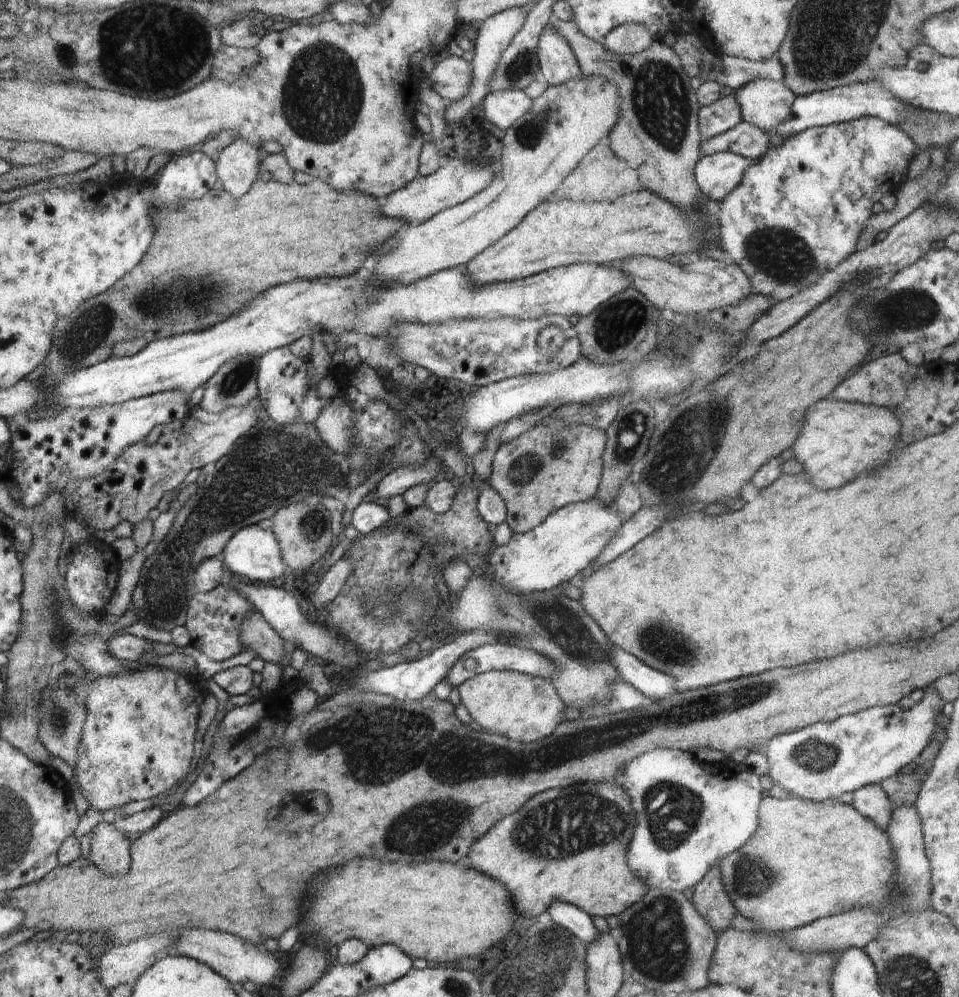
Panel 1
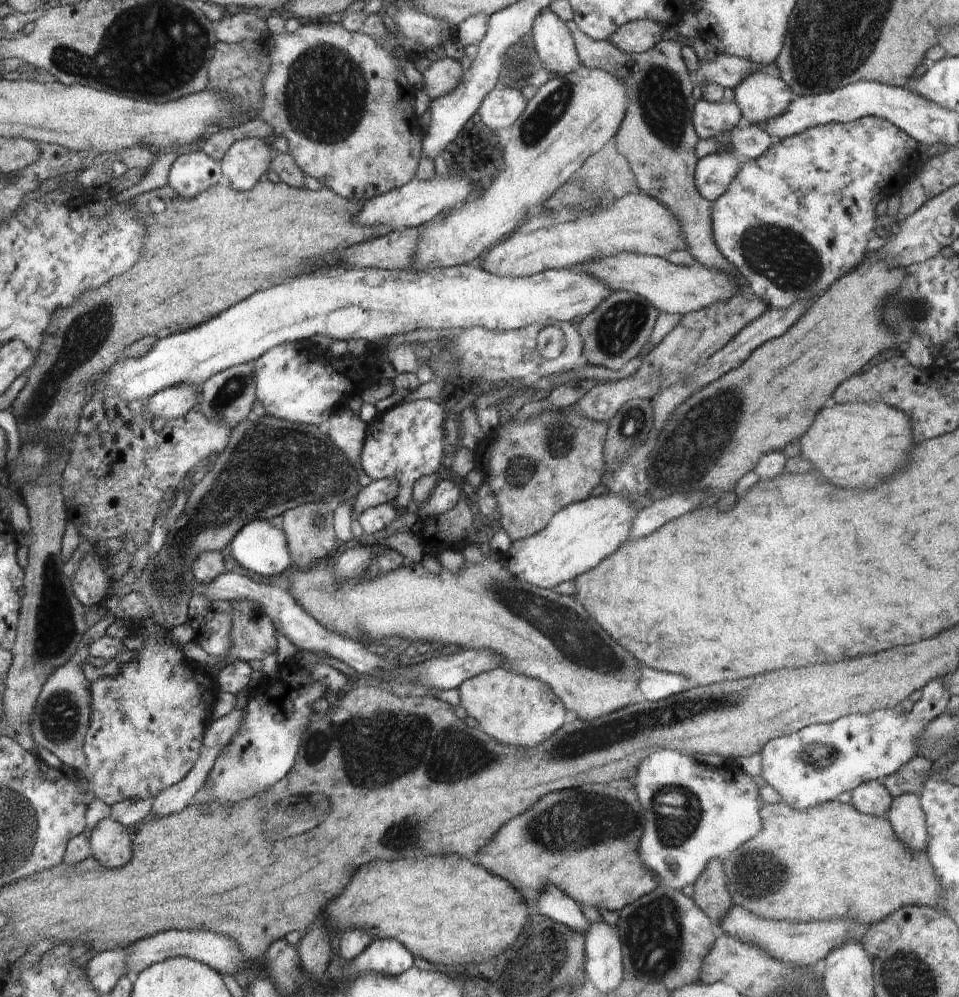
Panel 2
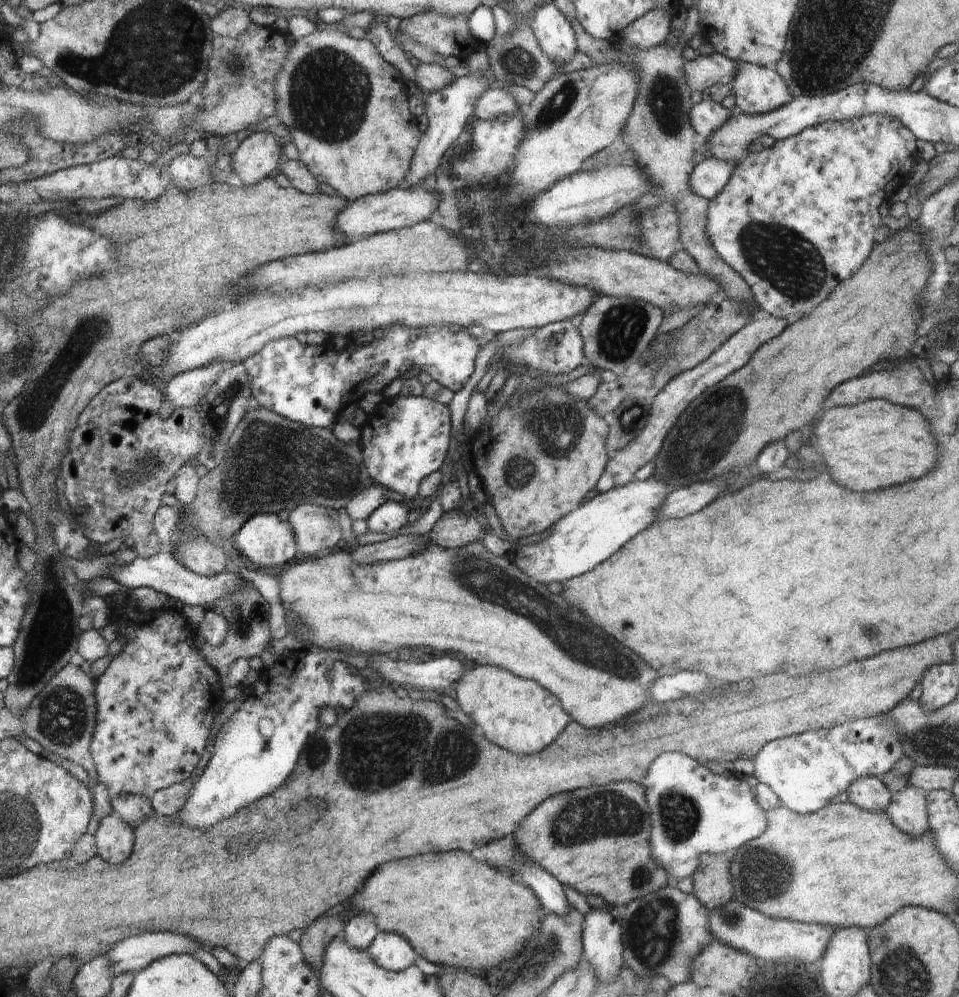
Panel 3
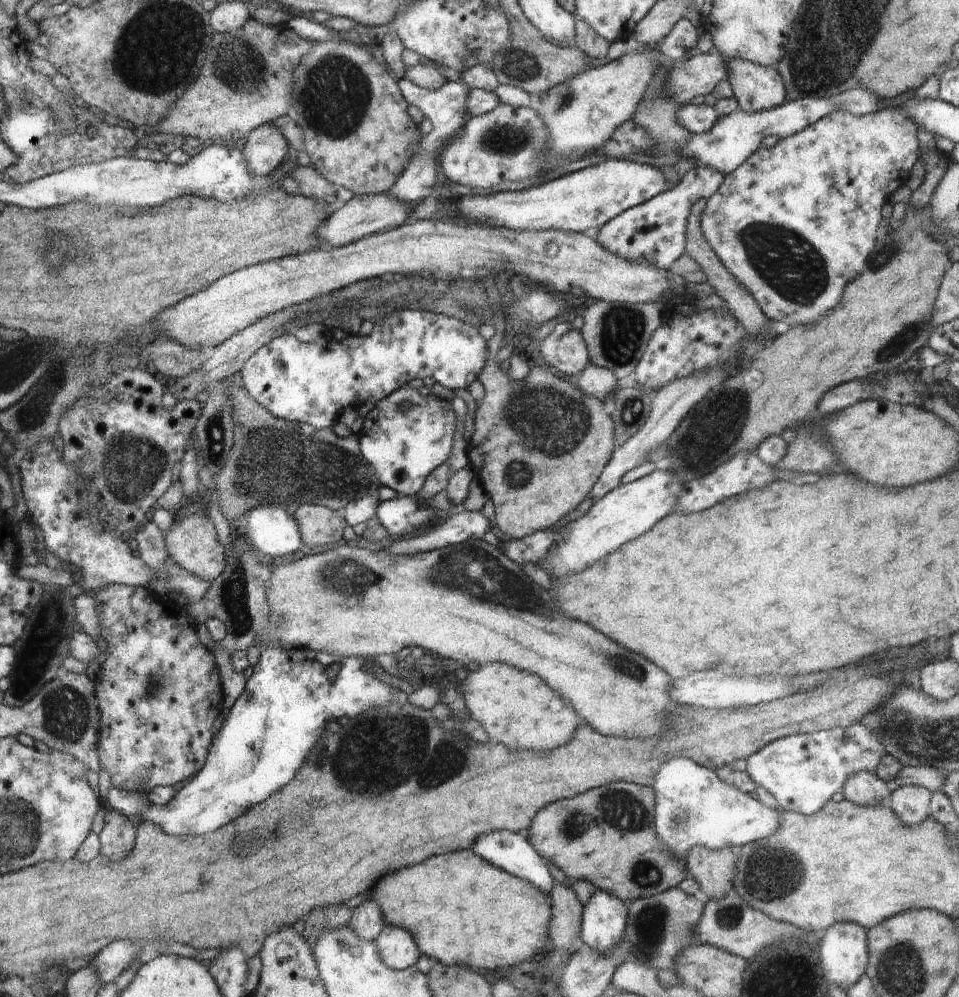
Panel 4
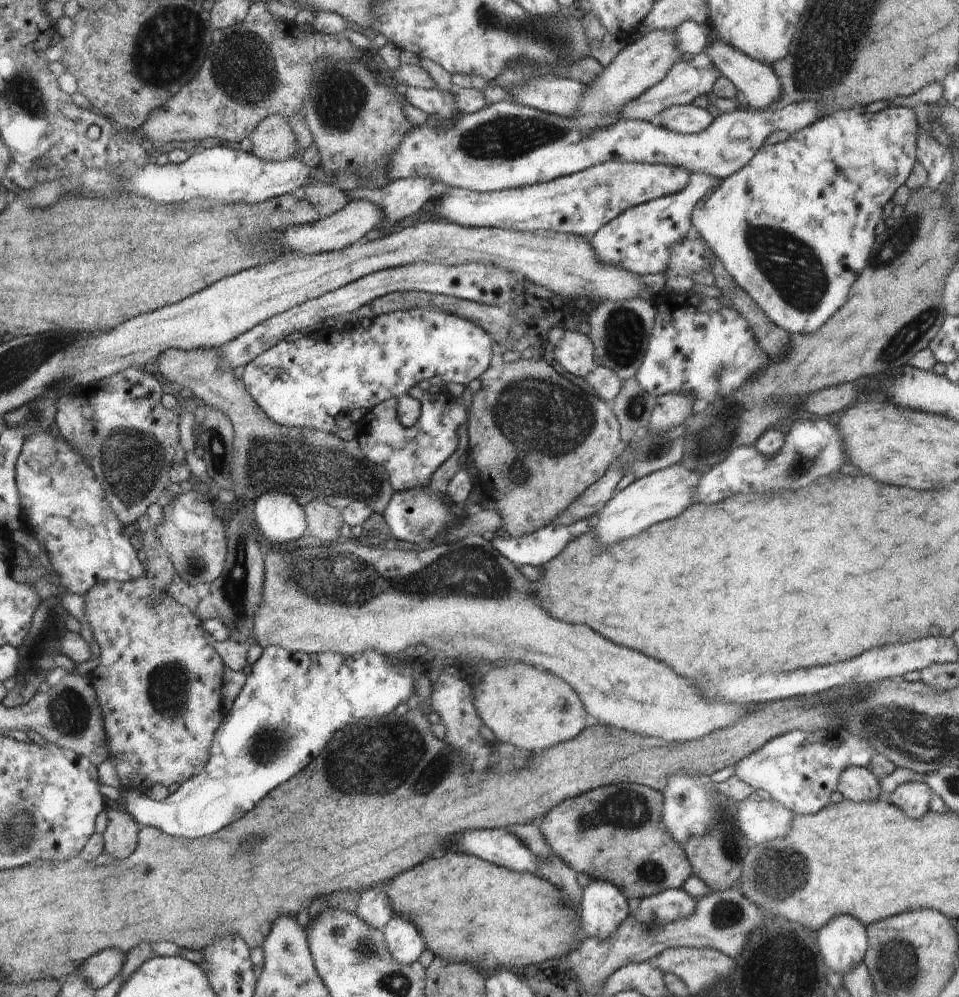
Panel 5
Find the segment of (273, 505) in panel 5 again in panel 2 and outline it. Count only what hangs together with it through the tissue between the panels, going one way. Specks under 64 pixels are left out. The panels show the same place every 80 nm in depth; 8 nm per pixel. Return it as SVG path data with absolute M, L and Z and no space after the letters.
M256 519L242 528L236 538L230 541L225 552L230 566L246 570L251 574L260 574L260 576L280 574L292 564L293 557L289 551L288 537L283 530L272 525L270 520L264 519Z

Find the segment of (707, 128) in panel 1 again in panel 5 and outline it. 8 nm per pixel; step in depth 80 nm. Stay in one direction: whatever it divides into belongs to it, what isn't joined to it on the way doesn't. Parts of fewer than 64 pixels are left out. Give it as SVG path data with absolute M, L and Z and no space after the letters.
M694 104L672 106L662 112L656 123L680 134L700 133L712 125L714 118L706 108L698 108Z

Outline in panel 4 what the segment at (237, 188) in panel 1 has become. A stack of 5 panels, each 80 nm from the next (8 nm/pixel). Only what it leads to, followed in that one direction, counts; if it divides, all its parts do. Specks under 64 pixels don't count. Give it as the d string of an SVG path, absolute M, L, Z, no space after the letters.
M273 122L250 131L247 137L248 141L242 152L255 175L264 176L276 170L276 166L288 154L288 141Z

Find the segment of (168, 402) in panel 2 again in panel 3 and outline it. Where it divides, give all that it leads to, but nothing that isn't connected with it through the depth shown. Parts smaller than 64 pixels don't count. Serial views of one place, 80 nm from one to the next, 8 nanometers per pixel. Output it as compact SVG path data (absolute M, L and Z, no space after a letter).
M218 357L201 367L174 375L164 384L163 391L166 393L167 401L174 409L198 407L198 400L208 392L220 373L234 365L232 359Z

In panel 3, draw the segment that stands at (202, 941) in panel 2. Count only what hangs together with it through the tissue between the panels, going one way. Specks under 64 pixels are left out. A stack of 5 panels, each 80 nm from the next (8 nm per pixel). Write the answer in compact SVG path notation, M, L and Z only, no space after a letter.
M140 934L140 936L130 936L124 942L118 942L106 956L110 965L112 978L119 974L131 972L136 974L145 966L155 960L160 960L168 955L190 954L194 948L202 948L186 936L180 934Z

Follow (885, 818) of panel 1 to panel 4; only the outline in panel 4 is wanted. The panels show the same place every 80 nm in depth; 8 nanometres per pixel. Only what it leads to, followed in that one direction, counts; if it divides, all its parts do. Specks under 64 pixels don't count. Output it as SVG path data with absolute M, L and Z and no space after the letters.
M856 771L846 778L841 792L857 805L880 805L890 794L890 788L876 773Z

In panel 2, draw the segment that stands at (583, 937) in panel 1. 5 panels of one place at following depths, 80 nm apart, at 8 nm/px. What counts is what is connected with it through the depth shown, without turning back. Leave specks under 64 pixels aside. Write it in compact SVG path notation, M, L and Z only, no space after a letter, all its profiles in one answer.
M549 884L537 898L536 914L558 921L560 924L565 924L568 928L578 931L581 935L585 935L590 923L580 910L580 905L562 892L561 888Z

